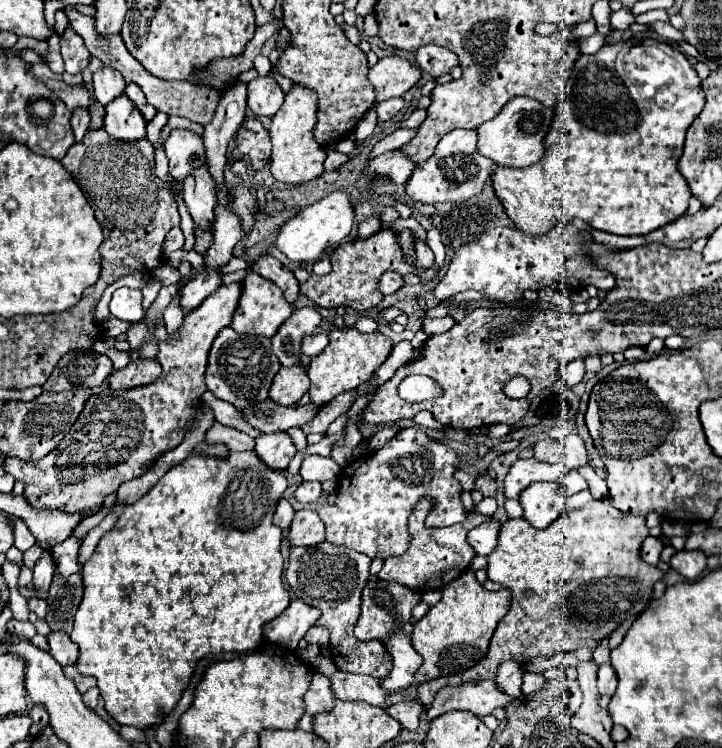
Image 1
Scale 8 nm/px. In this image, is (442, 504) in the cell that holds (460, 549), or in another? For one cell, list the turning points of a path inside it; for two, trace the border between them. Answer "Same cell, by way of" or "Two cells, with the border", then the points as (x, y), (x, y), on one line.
Two cells, with the border (431, 528), (449, 527), (449, 525), (455, 525), (455, 523), (463, 522), (467, 518), (467, 513)

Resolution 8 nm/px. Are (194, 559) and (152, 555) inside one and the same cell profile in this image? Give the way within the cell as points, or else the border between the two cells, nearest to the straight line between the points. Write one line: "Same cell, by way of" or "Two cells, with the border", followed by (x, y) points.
Same cell, by way of (159, 557)

